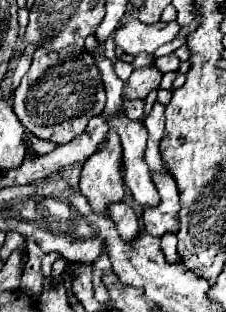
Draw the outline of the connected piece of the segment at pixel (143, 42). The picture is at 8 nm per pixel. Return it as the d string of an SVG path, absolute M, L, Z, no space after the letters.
M129 20L117 30L115 46L121 46L127 54L147 52L153 54L159 46L171 42L179 34L181 26L177 22L157 22L157 24L143 24L139 20Z

